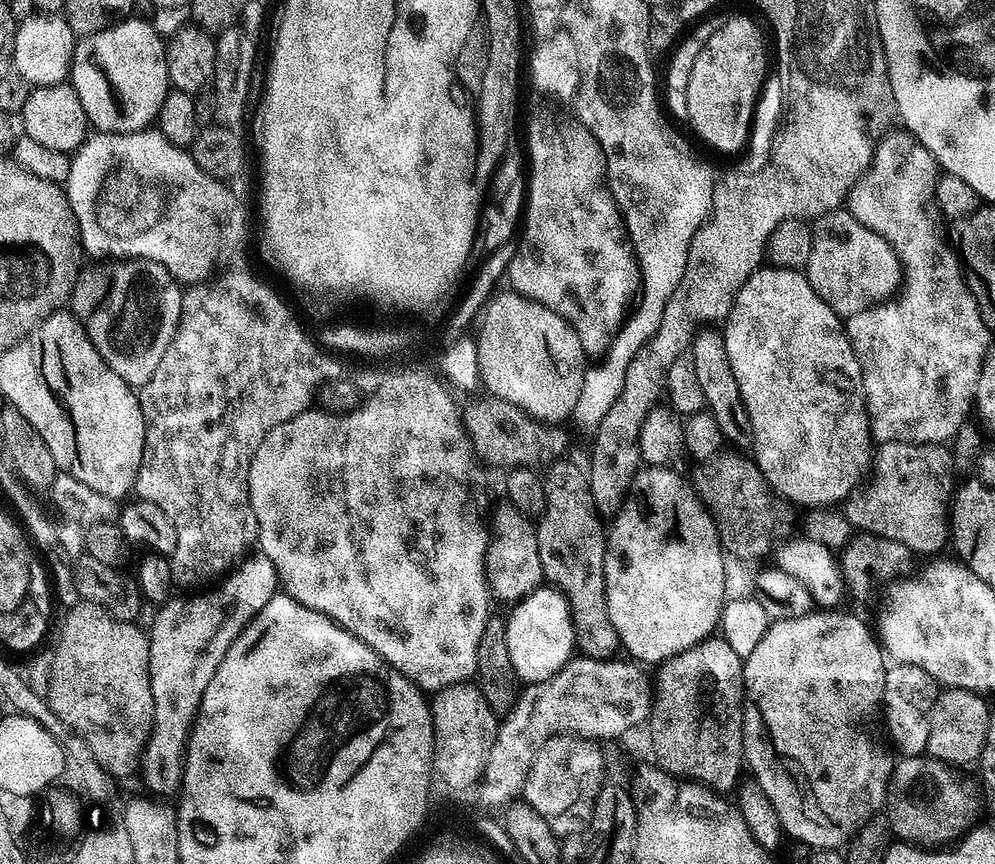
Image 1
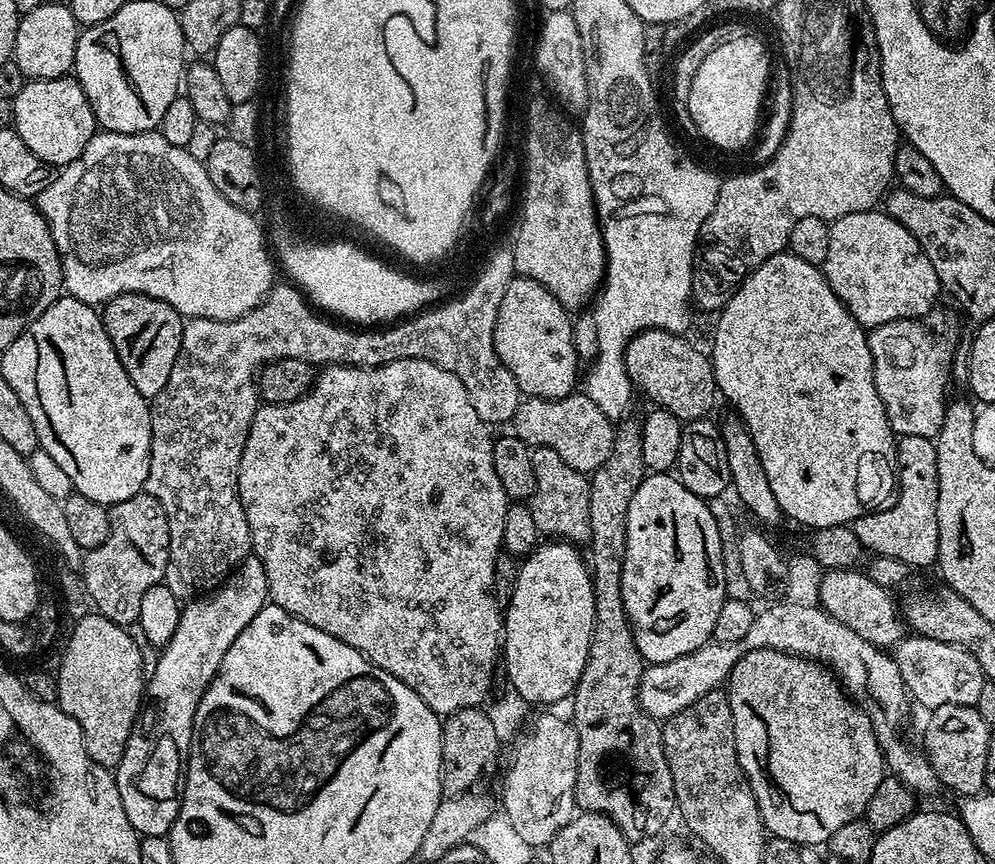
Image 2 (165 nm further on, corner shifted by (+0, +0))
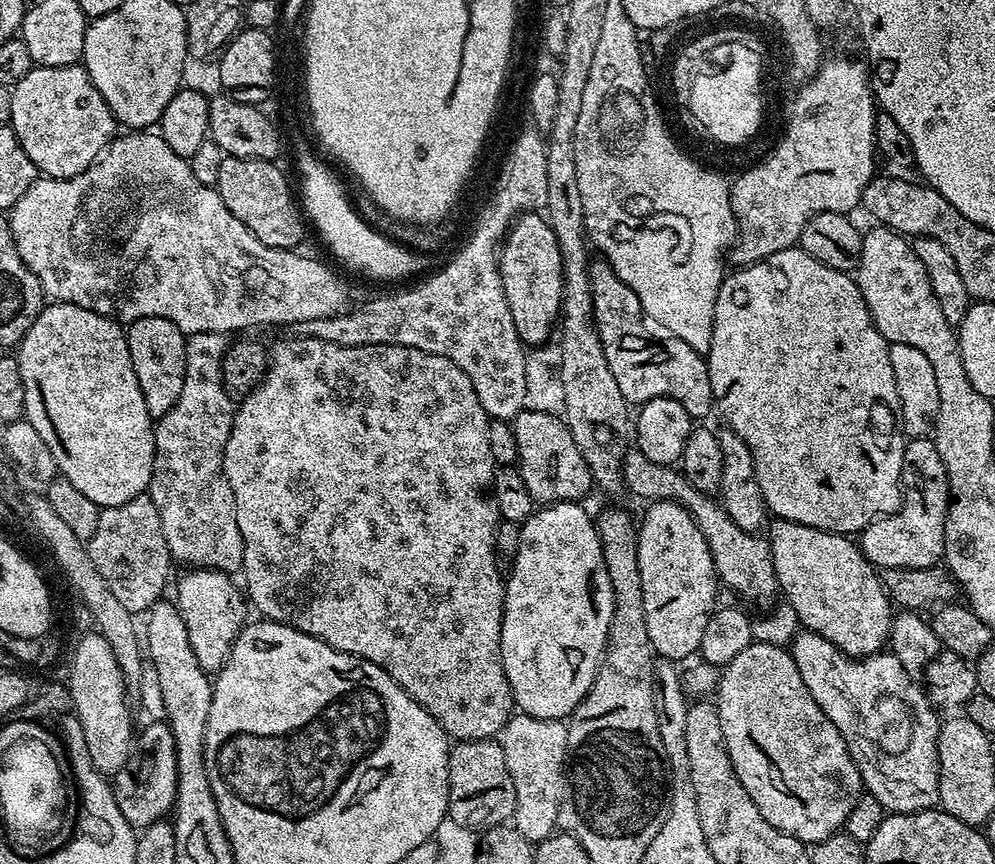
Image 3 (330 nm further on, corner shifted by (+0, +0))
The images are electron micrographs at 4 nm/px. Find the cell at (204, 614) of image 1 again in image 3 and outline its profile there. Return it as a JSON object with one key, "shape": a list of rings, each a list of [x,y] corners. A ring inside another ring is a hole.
{"shape":[[[159,723],[148,724],[141,732],[139,729],[132,756],[111,781],[112,793],[118,802],[118,810],[122,810],[122,818],[126,818],[126,822],[137,830],[149,828],[154,822],[165,819],[176,803],[178,766],[174,734],[167,723]]]}

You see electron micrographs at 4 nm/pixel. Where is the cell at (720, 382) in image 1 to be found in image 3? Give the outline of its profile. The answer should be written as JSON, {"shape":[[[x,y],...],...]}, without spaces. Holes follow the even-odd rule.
{"shape":[[[779,518],[767,525],[766,539],[770,546],[779,591],[787,604],[794,608],[799,623],[807,631],[826,638],[828,642],[838,646],[838,650],[857,658],[875,656],[888,644],[894,608],[884,591],[881,573],[860,553],[860,545],[855,539],[839,532],[827,532]]]}

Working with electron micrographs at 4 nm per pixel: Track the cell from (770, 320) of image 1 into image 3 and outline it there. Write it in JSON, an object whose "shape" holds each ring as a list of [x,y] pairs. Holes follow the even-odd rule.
{"shape":[[[793,246],[767,256],[757,264],[745,264],[729,271],[718,290],[714,306],[714,330],[710,350],[706,353],[710,390],[715,407],[724,415],[723,423],[750,446],[758,486],[762,486],[764,507],[773,517],[790,522],[821,528],[827,532],[859,534],[882,516],[891,516],[900,508],[902,499],[902,458],[906,437],[900,427],[900,399],[894,382],[894,369],[890,366],[888,341],[882,338],[872,321],[870,310],[858,290],[855,279],[847,272],[839,272]]]}

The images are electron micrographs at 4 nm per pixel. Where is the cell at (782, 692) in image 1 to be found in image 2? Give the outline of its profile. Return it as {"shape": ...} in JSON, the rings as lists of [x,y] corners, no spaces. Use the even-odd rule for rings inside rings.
{"shape":[[[759,648],[758,650],[750,650],[732,667],[732,673],[729,674],[726,681],[726,691],[728,693],[728,705],[732,711],[734,724],[744,724],[746,716],[750,716],[750,714],[754,712],[754,714],[756,714],[756,718],[758,718],[758,720],[760,720],[760,724],[762,724],[764,734],[776,734],[774,738],[776,738],[776,746],[778,746],[778,748],[780,748],[780,744],[778,744],[778,742],[780,742],[780,736],[784,736],[784,738],[788,738],[788,740],[794,740],[794,736],[798,736],[798,738],[800,738],[800,742],[798,742],[798,744],[802,744],[802,740],[804,740],[804,742],[806,742],[806,744],[804,744],[806,748],[816,746],[816,750],[814,750],[814,752],[816,752],[816,754],[822,754],[822,762],[824,762],[824,776],[826,776],[826,778],[828,778],[828,776],[838,778],[838,780],[824,780],[824,788],[816,788],[820,794],[818,794],[818,798],[812,798],[812,802],[808,802],[806,810],[814,812],[814,814],[818,816],[818,820],[820,820],[820,822],[806,822],[806,820],[804,820],[804,822],[802,822],[802,826],[804,826],[806,830],[802,830],[800,826],[792,826],[790,818],[786,820],[784,816],[772,816],[772,814],[770,814],[770,806],[768,806],[768,804],[774,800],[774,796],[776,796],[776,794],[770,794],[770,790],[766,788],[766,784],[756,782],[756,784],[752,787],[752,793],[758,802],[758,810],[760,811],[761,818],[764,819],[765,829],[767,829],[767,831],[771,833],[775,839],[789,840],[791,844],[798,844],[801,846],[807,846],[807,844],[820,844],[820,846],[824,846],[827,845],[830,834],[834,834],[834,830],[839,830],[842,826],[846,826],[846,822],[854,822],[855,820],[861,819],[861,817],[867,813],[870,798],[874,798],[874,790],[878,790],[878,786],[882,781],[884,781],[886,775],[884,752],[880,748],[880,743],[876,737],[876,731],[872,729],[871,715],[869,715],[865,709],[863,712],[858,705],[851,704],[851,702],[848,701],[848,699],[850,699],[849,693],[842,687],[839,679],[837,679],[834,675],[831,667],[825,666],[821,664],[820,661],[813,660],[807,656],[793,656],[791,652],[780,652],[777,648]]]}

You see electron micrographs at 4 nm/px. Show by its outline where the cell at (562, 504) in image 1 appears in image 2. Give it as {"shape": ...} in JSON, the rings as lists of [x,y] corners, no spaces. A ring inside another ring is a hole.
{"shape":[[[537,448],[532,453],[534,462],[534,494],[530,507],[534,514],[534,526],[541,537],[573,546],[587,545],[590,534],[590,480],[574,466],[566,466],[558,454],[549,448]]]}

